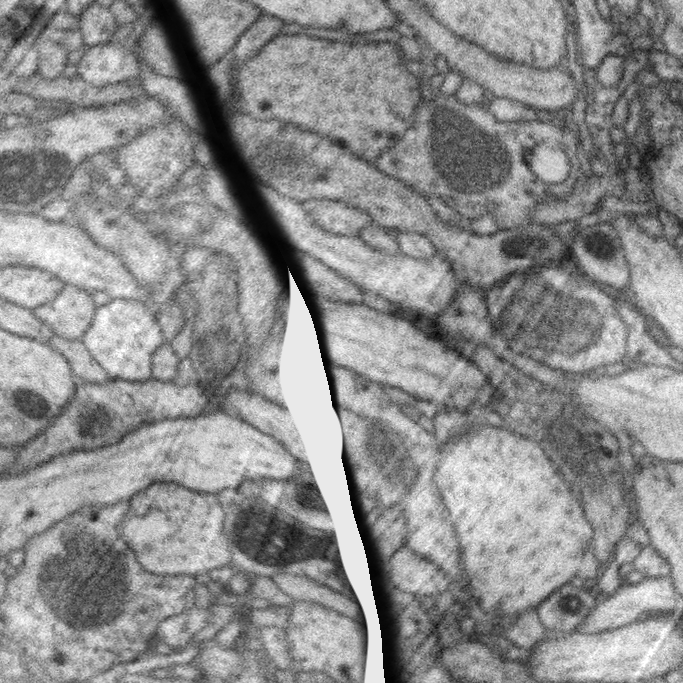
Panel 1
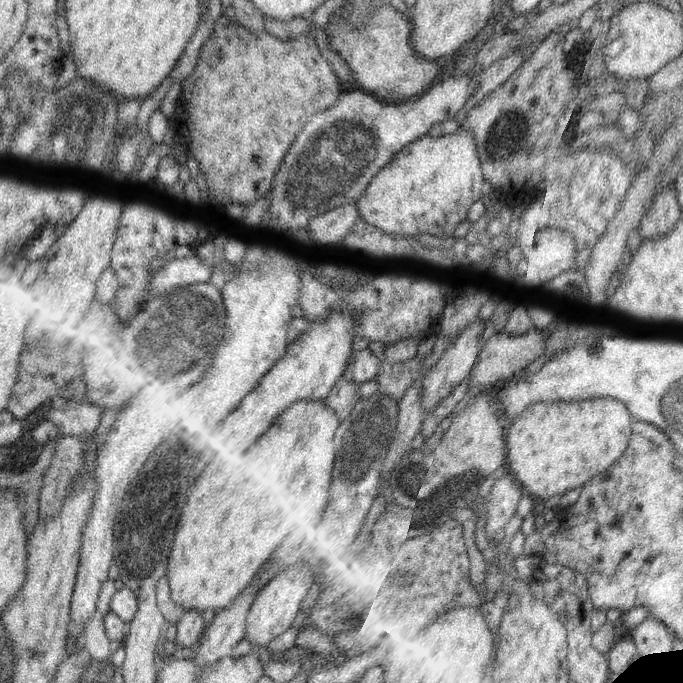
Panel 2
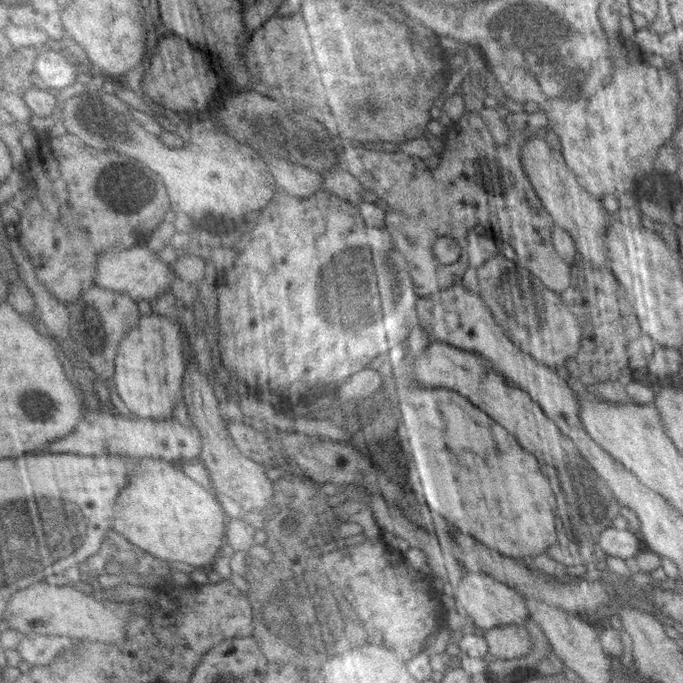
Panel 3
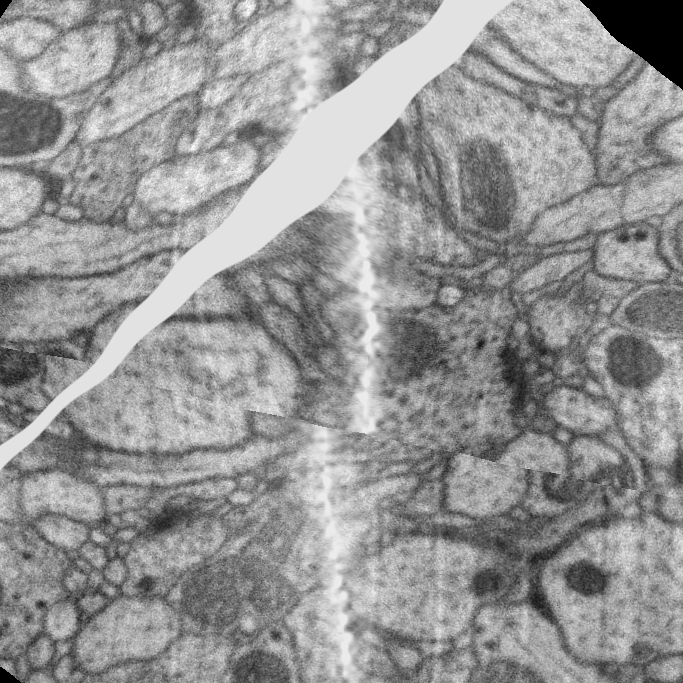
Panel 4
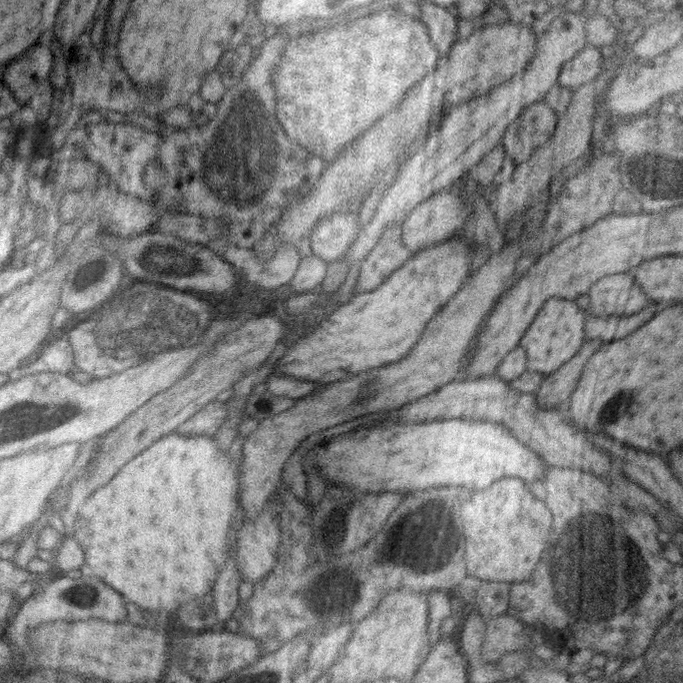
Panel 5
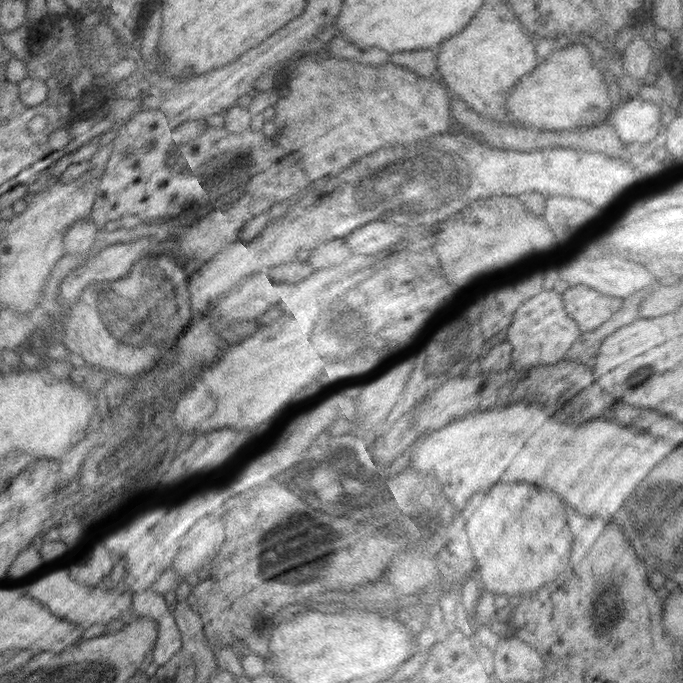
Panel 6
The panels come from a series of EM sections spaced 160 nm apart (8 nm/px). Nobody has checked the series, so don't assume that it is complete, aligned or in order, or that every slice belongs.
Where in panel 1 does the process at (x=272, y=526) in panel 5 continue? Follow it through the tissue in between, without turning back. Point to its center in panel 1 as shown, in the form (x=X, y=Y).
(x=419, y=577)

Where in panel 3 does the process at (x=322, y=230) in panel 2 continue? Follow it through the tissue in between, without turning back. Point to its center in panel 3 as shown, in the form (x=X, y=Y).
(x=297, y=181)

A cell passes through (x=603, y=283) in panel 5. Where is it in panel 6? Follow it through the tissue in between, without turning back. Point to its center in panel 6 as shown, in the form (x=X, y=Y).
(x=588, y=310)

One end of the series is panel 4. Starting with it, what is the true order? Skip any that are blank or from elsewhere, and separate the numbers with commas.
4, 3, 2, 6, 1, 5

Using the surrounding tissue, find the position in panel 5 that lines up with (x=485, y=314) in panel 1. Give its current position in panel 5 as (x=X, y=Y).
(x=217, y=324)

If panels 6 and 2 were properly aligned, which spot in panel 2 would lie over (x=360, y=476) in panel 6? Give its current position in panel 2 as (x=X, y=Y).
(x=439, y=483)

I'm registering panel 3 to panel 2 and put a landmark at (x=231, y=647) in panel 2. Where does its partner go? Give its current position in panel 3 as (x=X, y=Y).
(x=523, y=609)

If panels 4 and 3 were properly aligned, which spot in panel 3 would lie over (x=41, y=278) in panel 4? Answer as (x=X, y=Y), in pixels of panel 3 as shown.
(x=603, y=454)

